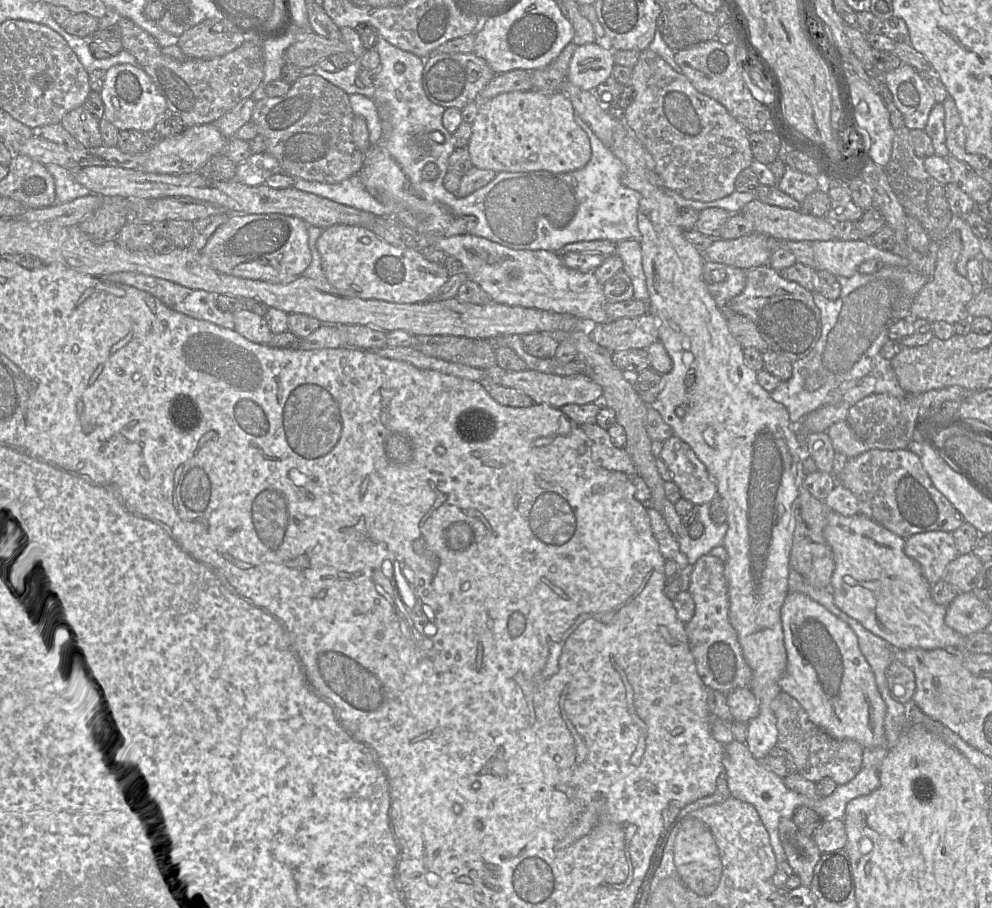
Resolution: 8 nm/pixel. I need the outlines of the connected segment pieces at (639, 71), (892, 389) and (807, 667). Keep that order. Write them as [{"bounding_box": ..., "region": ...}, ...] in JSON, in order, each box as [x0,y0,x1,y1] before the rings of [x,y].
[{"bounding_box":[622,48,754,202],"region":[[[649,48],[640,52],[636,65],[632,68],[630,85],[634,89],[634,99],[627,109],[622,113],[623,120],[638,141],[647,150],[653,159],[655,172],[661,180],[661,186],[677,192],[687,200],[700,202],[712,202],[732,194],[735,190],[735,180],[737,176],[746,168],[749,168],[754,160],[750,143],[748,141],[748,131],[734,117],[732,117],[726,108],[716,100],[697,91],[690,80],[683,74],[677,73],[673,68],[663,60],[658,54]]]},{"bounding_box":[770,240,938,423],"region":[[[930,240],[930,250],[928,250],[928,252],[926,253],[920,253],[918,251],[915,251],[909,246],[906,248],[896,248],[896,250],[893,250],[892,252],[898,252],[898,254],[903,255],[906,259],[908,259],[907,267],[884,266],[882,269],[872,274],[861,274],[857,272],[849,278],[843,276],[836,276],[836,279],[841,286],[841,294],[839,298],[835,300],[827,299],[823,295],[817,292],[813,292],[814,303],[820,310],[820,320],[822,325],[821,335],[819,337],[819,340],[816,342],[815,346],[812,348],[811,352],[807,356],[792,362],[793,368],[792,368],[791,378],[786,381],[781,381],[780,384],[777,386],[777,388],[770,393],[774,401],[783,404],[786,407],[789,413],[789,419],[792,423],[803,422],[803,418],[808,413],[816,409],[819,409],[823,406],[835,405],[841,402],[846,402],[850,405],[854,405],[855,403],[859,402],[860,400],[872,394],[886,393],[896,397],[908,396],[899,385],[897,377],[891,366],[890,360],[883,358],[880,354],[880,351],[883,345],[889,340],[888,333],[890,327],[901,319],[911,318],[911,306],[914,298],[916,297],[918,292],[923,288],[923,286],[932,278],[932,275],[934,273],[937,251],[938,251],[938,244],[934,244],[931,240]]]},{"bounding_box":[779,592,887,748],"region":[[[789,592],[781,608],[787,666],[779,681],[782,691],[794,697],[809,718],[831,737],[856,741],[863,748],[886,745],[887,707],[877,688],[874,673],[861,653],[853,630],[824,606],[800,592]]]}]

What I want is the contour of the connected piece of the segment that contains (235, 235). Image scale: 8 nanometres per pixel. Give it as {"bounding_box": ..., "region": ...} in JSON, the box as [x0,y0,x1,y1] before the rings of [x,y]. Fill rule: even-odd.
{"bounding_box":[201,214,311,284],"region":[[[231,214],[201,252],[220,273],[287,284],[303,276],[311,263],[308,227],[302,219],[282,214]]]}

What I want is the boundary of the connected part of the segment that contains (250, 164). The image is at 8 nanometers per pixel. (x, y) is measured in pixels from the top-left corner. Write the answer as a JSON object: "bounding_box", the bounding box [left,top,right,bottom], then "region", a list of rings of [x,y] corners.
{"bounding_box":[235,152,281,187],"region":[[[266,152],[252,154],[237,166],[235,179],[245,185],[256,187],[264,185],[267,179],[281,173],[279,162]]]}

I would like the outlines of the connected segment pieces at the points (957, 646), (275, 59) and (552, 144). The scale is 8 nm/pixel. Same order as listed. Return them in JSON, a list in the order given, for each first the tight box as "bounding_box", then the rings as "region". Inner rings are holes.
[{"bounding_box":[824,511,966,652],"region":[[[834,511],[829,512],[824,538],[832,549],[835,562],[830,589],[834,603],[841,611],[885,640],[895,650],[920,648],[953,649],[964,652],[966,637],[945,624],[948,606],[936,604],[932,600],[932,586],[924,578],[919,563],[904,553],[904,538],[862,514],[843,516]]]},{"bounding_box":[251,23,306,102],"region":[[[293,23],[293,27],[285,36],[263,41],[264,76],[259,87],[251,96],[256,102],[267,97],[265,88],[270,82],[280,79],[281,70],[286,64],[285,51],[303,34],[306,33],[301,32]]]},{"bounding_box":[467,89,591,173],"region":[[[533,89],[528,91],[515,91],[499,94],[487,100],[474,100],[478,103],[478,113],[476,119],[471,124],[472,135],[467,145],[469,155],[474,167],[480,169],[493,170],[497,173],[500,172],[530,172],[545,170],[553,173],[567,173],[579,170],[585,167],[591,159],[591,146],[590,140],[586,132],[576,123],[574,119],[575,110],[569,97],[563,92],[556,92],[553,94],[542,94]]]}]

